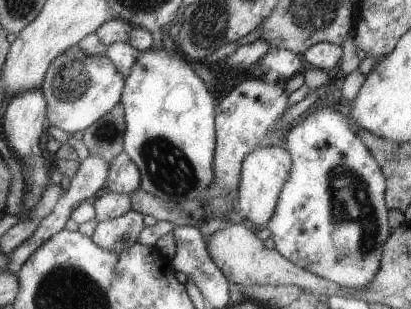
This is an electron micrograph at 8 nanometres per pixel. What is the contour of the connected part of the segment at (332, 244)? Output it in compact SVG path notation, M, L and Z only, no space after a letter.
M319 109L289 128L282 144L292 157L288 182L280 192L279 204L268 222L273 248L281 256L314 275L333 281L342 287L363 290L369 287L380 272L383 262L383 244L387 244L390 228L387 226L385 200L386 178L376 157L364 142L357 138L351 122L341 114Z

